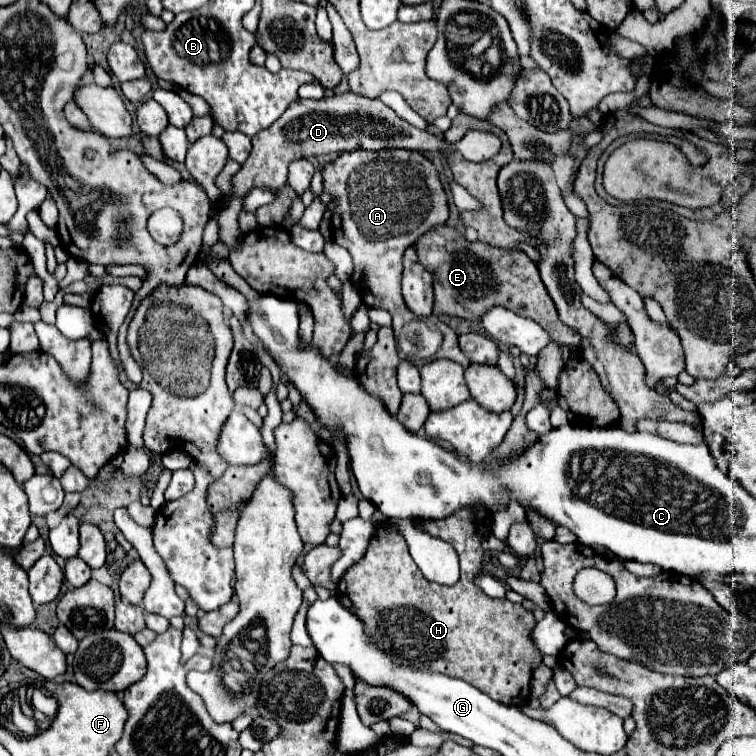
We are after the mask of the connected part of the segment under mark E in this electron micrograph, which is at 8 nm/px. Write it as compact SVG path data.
M438 226L422 234L416 240L414 250L420 262L434 276L434 314L450 314L474 320L480 318L486 308L504 306L542 324L550 332L552 342L562 346L580 344L580 332L558 320L554 302L540 280L538 266L524 252L494 248L482 242L466 242L464 236L448 226Z

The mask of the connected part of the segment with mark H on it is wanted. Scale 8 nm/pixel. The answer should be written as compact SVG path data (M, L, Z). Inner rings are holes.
M462 508L462 512L448 516L446 520L436 520L430 524L420 524L432 536L438 536L454 546L460 556L460 580L454 586L442 586L428 582L418 566L414 564L408 544L404 536L390 526L390 522L382 522L376 526L376 532L370 540L366 554L346 570L340 578L340 588L336 588L336 598L350 612L354 612L362 622L366 636L378 644L382 652L386 652L396 662L412 662L414 668L430 668L434 672L446 674L454 678L462 678L468 684L476 686L480 692L488 694L492 700L502 704L524 706L530 700L530 680L532 666L542 662L542 654L536 650L530 640L530 632L536 624L534 614L524 610L522 604L514 604L508 598L490 598L480 588L474 586L472 578L482 572L482 556L484 550L480 546L482 538L490 532L492 516L484 508Z

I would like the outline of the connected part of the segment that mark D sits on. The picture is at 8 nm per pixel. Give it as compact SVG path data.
M352 92L346 94L334 94L326 96L322 100L296 100L286 108L286 112L266 130L258 132L252 138L252 152L248 160L242 164L240 172L232 178L234 182L234 198L226 210L218 214L220 224L220 240L228 244L228 248L236 248L238 240L242 238L242 232L238 228L238 212L242 210L242 196L248 194L254 186L266 186L266 188L282 188L286 184L288 176L288 164L298 158L310 158L320 154L336 154L346 150L386 150L386 148L406 148L406 150L458 150L466 160L470 162L482 162L490 160L498 154L500 138L494 132L482 132L482 130L470 130L466 136L450 146L444 140L418 130L396 116L394 110L390 110L386 104L382 104L378 98L370 100Z

